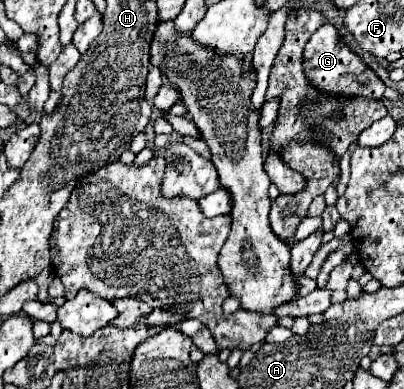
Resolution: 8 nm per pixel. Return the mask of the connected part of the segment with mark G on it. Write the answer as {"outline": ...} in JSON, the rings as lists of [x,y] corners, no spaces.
{"outline":[[[326,23],[318,31],[314,31],[310,41],[306,43],[304,71],[306,71],[308,79],[312,79],[312,83],[320,85],[322,91],[330,91],[330,93],[338,93],[338,95],[364,95],[370,99],[382,99],[384,89],[386,89],[382,79],[362,61],[362,57],[358,57],[344,43],[340,31],[330,23]]]}

